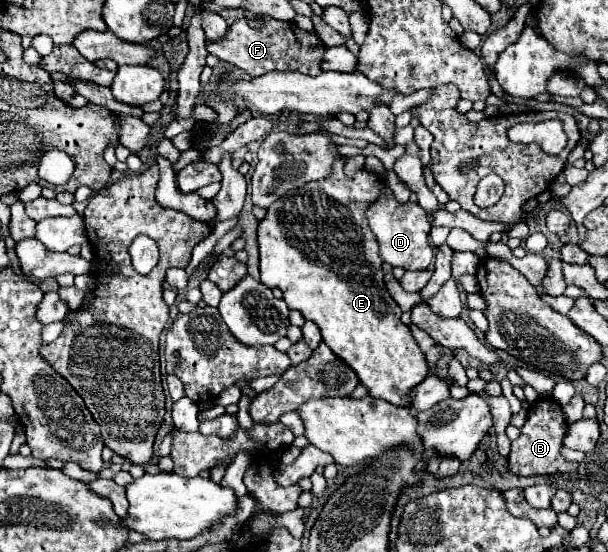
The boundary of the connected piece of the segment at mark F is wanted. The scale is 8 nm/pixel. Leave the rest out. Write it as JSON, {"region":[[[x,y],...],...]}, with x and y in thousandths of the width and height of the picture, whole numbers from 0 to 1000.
{"region":[[[433,29],[433,51],[416,54],[403,33],[380,43],[367,69],[360,72],[337,72],[340,94],[357,101],[360,109],[370,109],[383,116],[387,123],[396,123],[413,141],[433,138],[439,130],[459,127],[459,130],[495,130],[505,138],[525,134],[525,109],[531,105],[535,83],[521,58],[502,58],[492,54],[482,40],[462,40],[446,29]]]}

